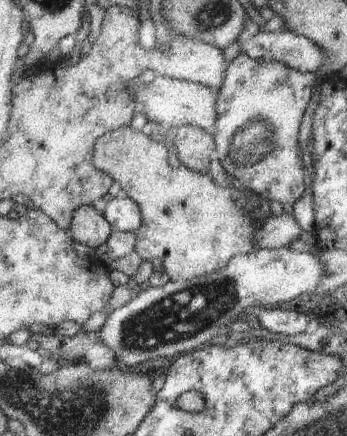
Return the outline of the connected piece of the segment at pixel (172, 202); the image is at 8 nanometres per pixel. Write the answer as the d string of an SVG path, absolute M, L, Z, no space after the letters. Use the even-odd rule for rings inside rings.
M123 127L113 132L107 132L105 136L101 136L101 138L97 140L94 150L94 165L101 170L101 172L109 174L114 181L118 181L127 196L135 200L135 202L139 204L139 208L142 210L143 224L141 224L141 228L136 232L137 254L139 254L143 260L148 261L158 258L162 262L162 266L170 277L170 280L185 281L199 276L205 276L225 268L226 264L229 263L230 259L235 255L243 255L253 252L252 239L254 238L257 229L270 217L270 212L269 206L267 206L268 200L263 200L261 196L257 196L254 192L248 191L247 189L237 190L237 188L233 188L231 185L217 186L209 174L193 172L191 169L185 168L182 164L176 168L171 166L171 164L169 164L169 151L172 149L173 147L170 146L170 144L165 144L156 137L156 133L152 128L136 132L133 128Z

